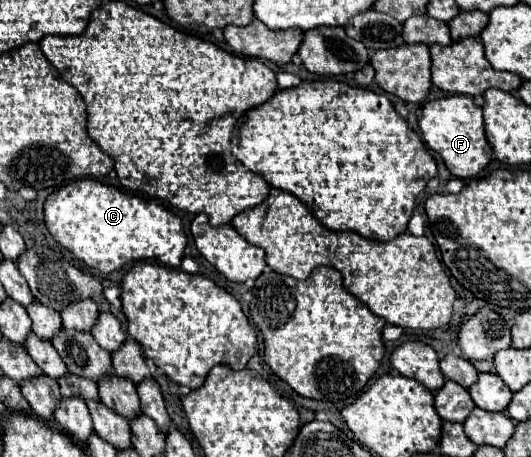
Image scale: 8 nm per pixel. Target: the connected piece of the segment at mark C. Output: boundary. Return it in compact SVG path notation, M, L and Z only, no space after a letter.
M90 178L74 180L52 192L44 202L44 224L62 248L106 274L128 262L152 258L166 266L180 266L186 248L186 234L176 214L154 200L128 198L118 188Z

